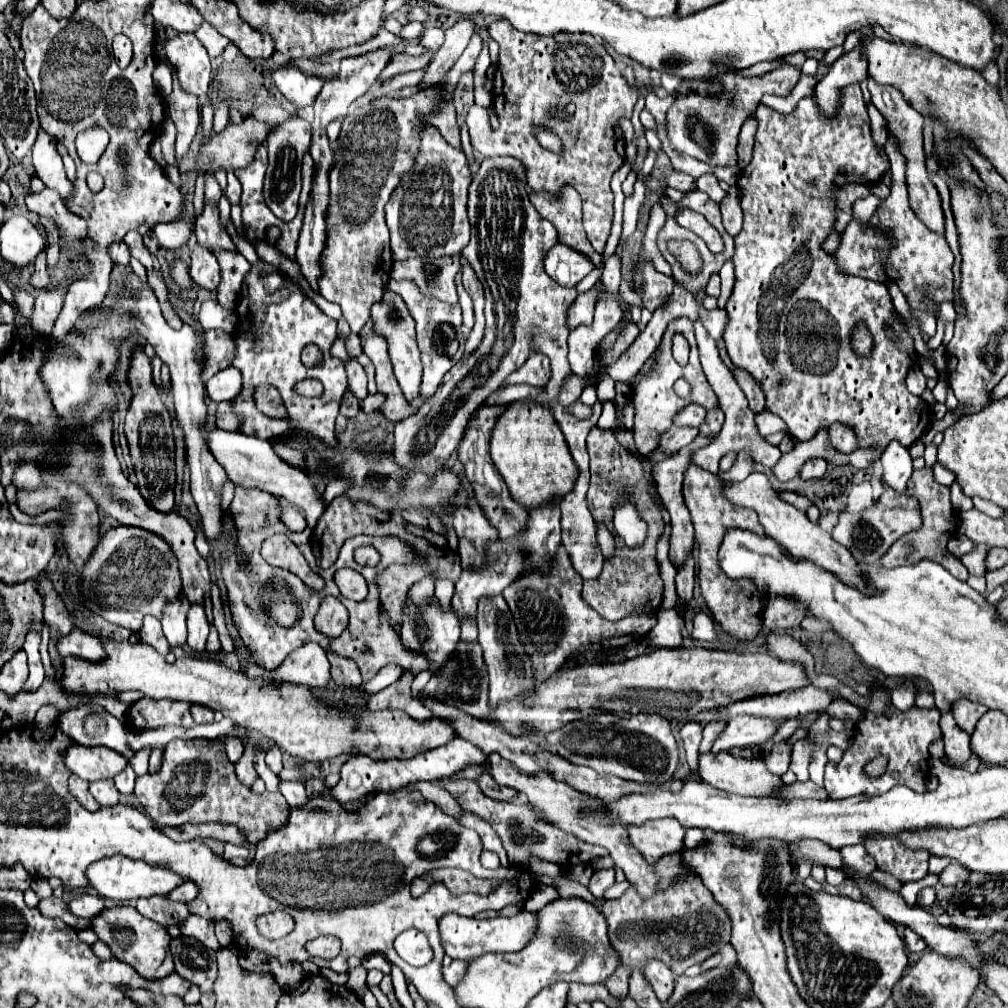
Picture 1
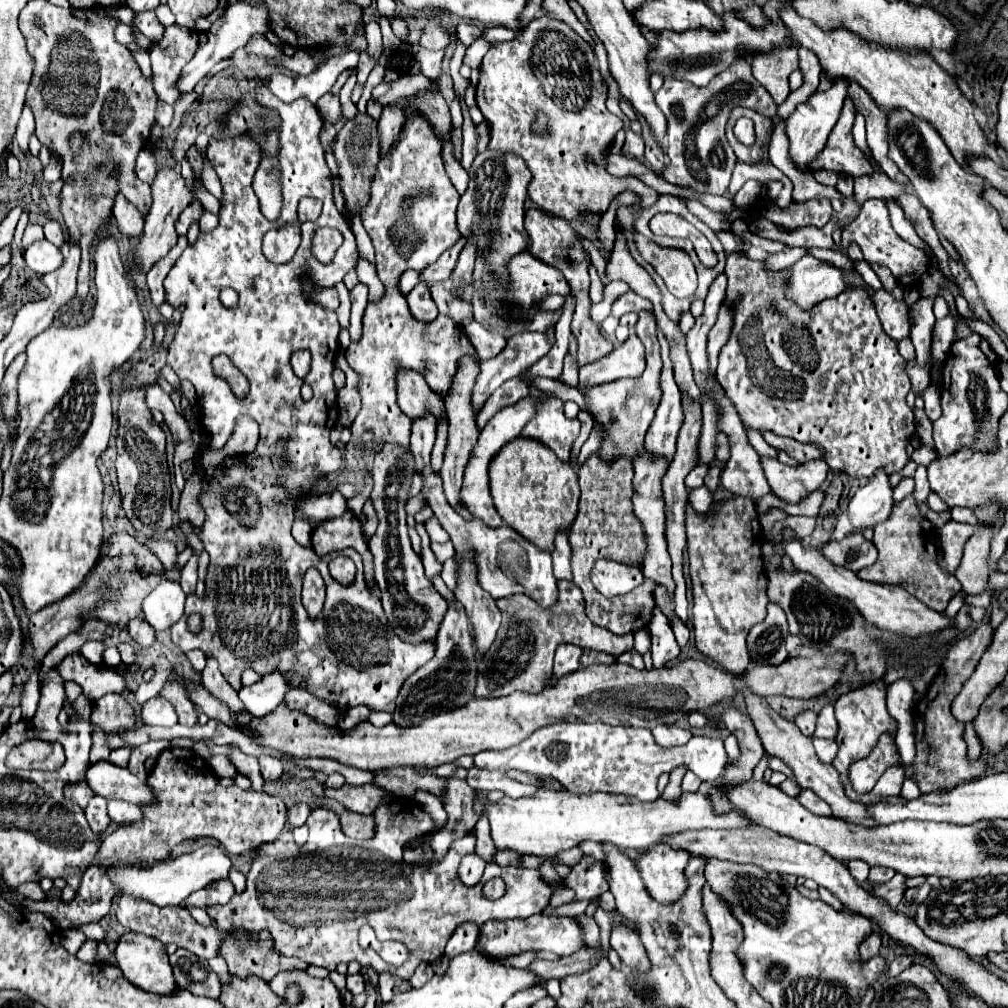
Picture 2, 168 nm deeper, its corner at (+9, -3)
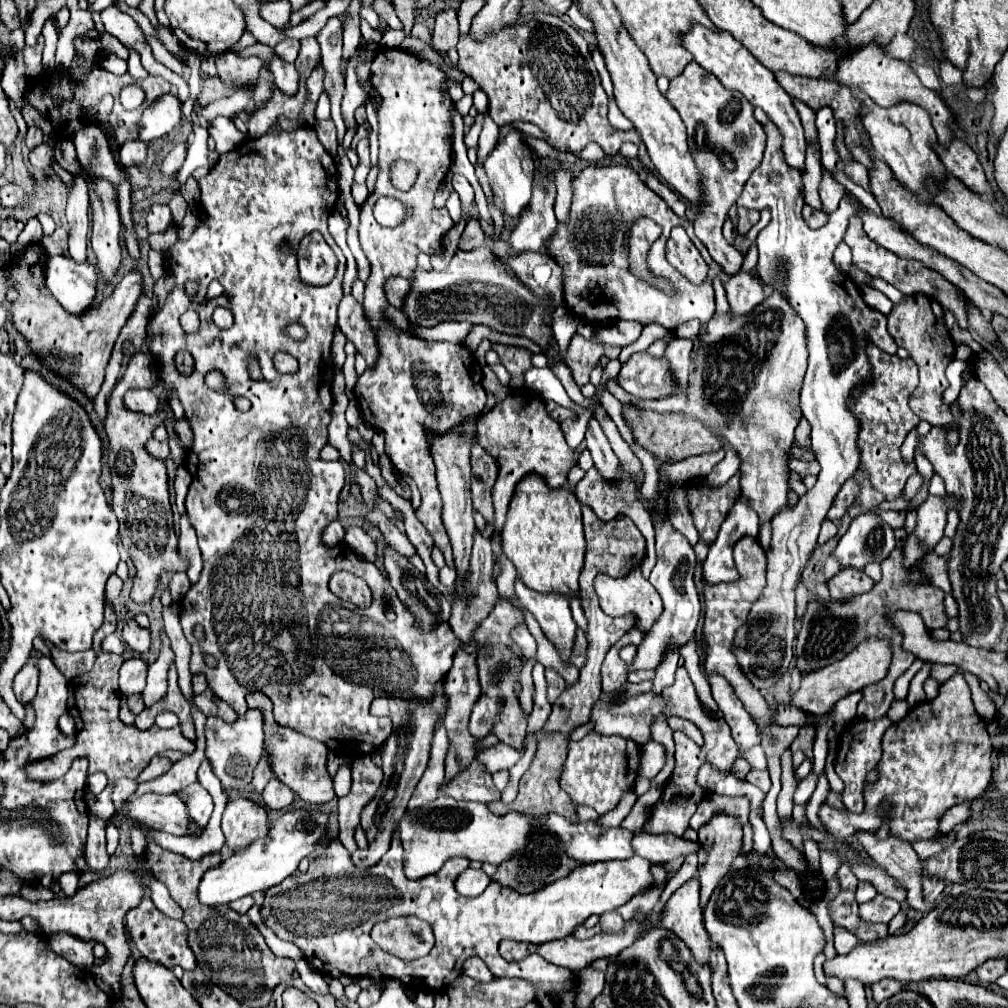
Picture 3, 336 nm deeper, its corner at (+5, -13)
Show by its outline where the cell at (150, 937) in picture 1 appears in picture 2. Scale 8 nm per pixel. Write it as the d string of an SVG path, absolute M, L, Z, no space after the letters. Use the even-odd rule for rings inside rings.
M129 932L119 940L117 950L115 950L115 958L117 958L121 972L125 974L125 978L133 986L147 990L147 992L153 992L153 994L161 994L161 996L169 996L177 990L177 982L173 978L173 968L167 958L167 950L161 942L155 942L155 938L147 938L143 934Z

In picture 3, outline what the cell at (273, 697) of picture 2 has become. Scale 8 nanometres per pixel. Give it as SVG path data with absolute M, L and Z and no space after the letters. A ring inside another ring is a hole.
M247 710L243 718L239 718L235 724L225 724L221 720L207 722L205 726L207 736L207 750L205 756L211 762L213 772L221 780L225 790L243 790L253 776L253 768L261 758L263 750L263 712Z

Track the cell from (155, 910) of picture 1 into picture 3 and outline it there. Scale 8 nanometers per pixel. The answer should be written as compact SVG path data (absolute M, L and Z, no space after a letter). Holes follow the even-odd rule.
M145 896L137 908L127 912L125 926L127 926L127 934L129 934L131 942L137 946L137 950L147 960L155 960L167 968L173 968L177 964L183 968L197 968L195 954L191 952L191 946L187 944L187 926L181 920L163 916L163 912L159 912L155 908L155 904L149 896Z

